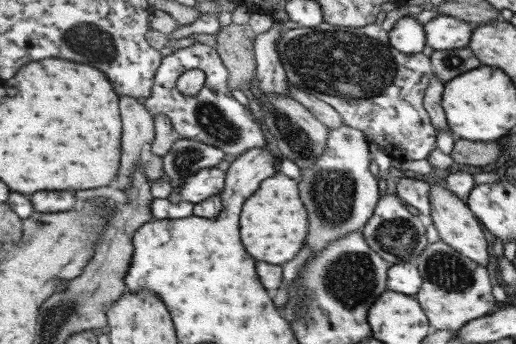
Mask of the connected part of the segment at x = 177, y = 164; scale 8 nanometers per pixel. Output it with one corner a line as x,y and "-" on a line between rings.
179,139
164,157
164,169
173,186
169,199
173,202
182,200
182,184
187,177
203,169
217,166
226,152
222,148
205,144
199,140

